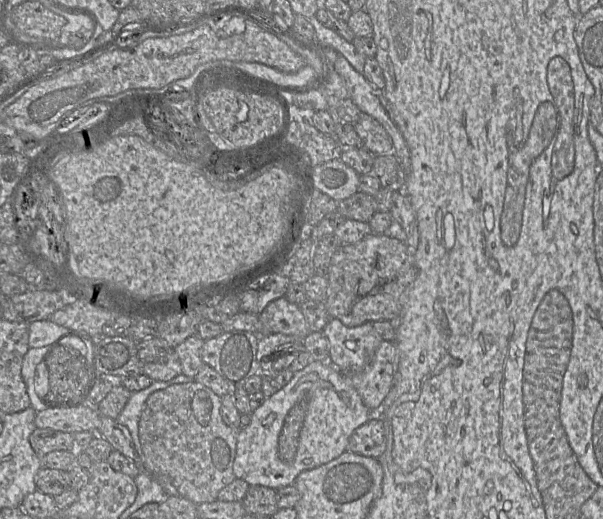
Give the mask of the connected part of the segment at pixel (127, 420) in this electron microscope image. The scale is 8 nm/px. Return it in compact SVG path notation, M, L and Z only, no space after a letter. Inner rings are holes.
M181 373L169 381L153 381L147 388L131 393L127 404L116 420L129 430L132 441L138 451L141 451L138 435L139 418L147 398L156 391L163 390L174 384L191 382L192 380L194 378Z

